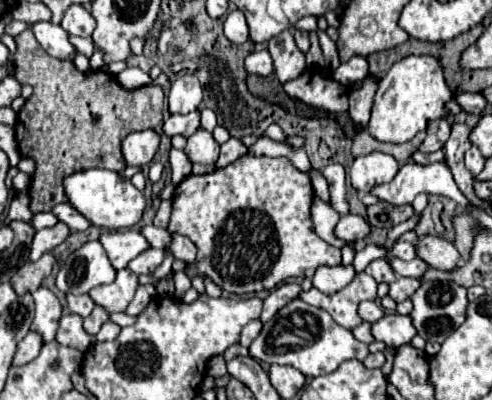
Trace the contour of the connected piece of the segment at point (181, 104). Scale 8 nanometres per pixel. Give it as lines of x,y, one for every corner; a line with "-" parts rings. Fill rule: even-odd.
193,74
177,78
167,94
171,114
189,114
201,104
201,84

